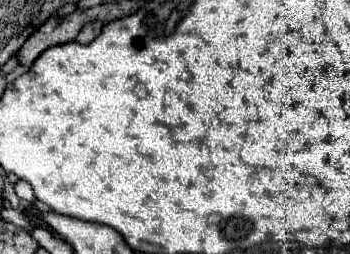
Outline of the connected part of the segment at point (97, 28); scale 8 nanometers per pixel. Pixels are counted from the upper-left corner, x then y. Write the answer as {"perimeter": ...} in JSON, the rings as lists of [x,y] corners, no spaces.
{"perimeter":[[[93,20],[93,22],[87,22],[83,28],[81,28],[81,32],[77,34],[77,42],[83,42],[83,44],[89,44],[89,42],[93,42],[99,34],[101,34],[101,28],[103,28],[103,22],[101,20]]]}

